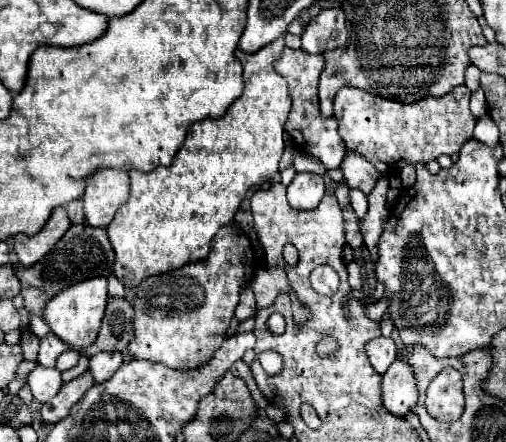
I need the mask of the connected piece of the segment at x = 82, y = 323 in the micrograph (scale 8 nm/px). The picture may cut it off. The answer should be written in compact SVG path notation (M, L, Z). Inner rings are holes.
M106 277L86 279L82 283L68 287L66 291L62 291L62 295L56 295L54 299L50 299L50 303L46 305L46 311L44 311L44 321L48 323L52 333L56 333L64 343L68 343L72 349L80 351L82 347L88 347L94 343L102 315L106 311L106 303L108 303Z

